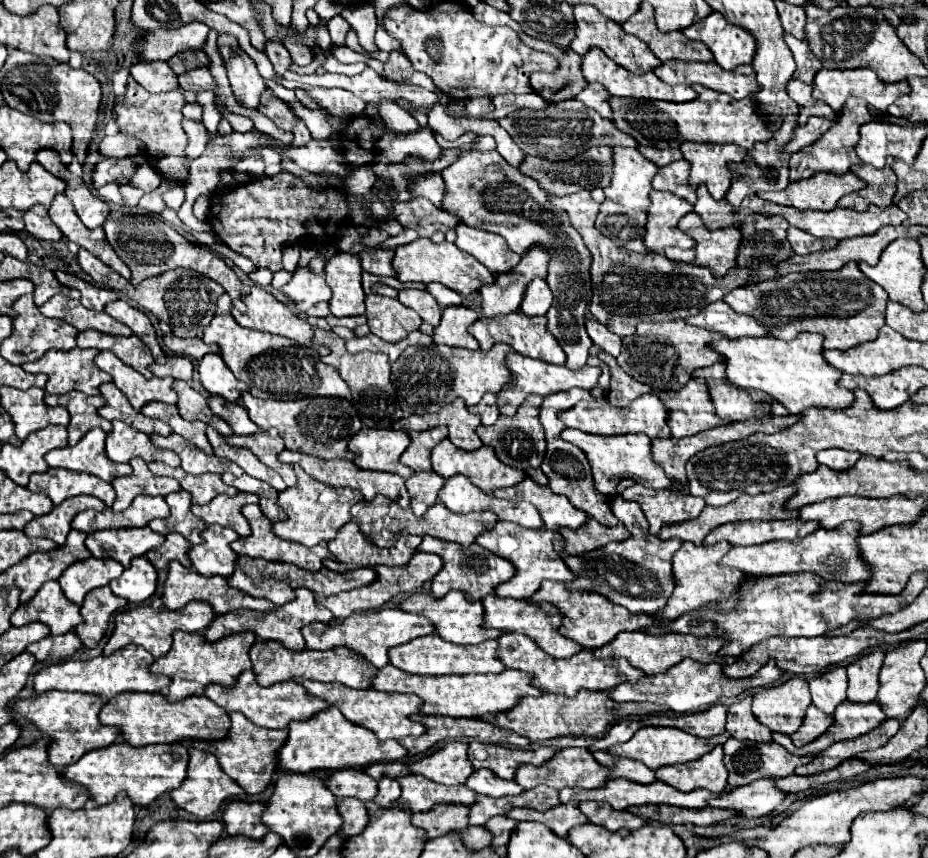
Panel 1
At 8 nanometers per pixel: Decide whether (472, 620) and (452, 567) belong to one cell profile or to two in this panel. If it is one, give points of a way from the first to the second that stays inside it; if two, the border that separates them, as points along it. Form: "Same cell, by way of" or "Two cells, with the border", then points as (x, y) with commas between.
Two cells, with the border (428, 591), (438, 599), (448, 595), (450, 591), (461, 591), (469, 602), (482, 601)

